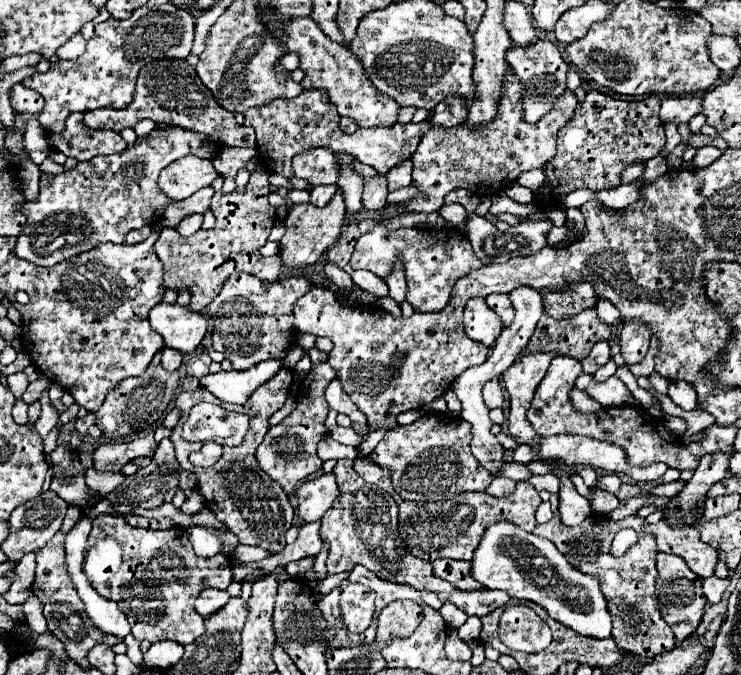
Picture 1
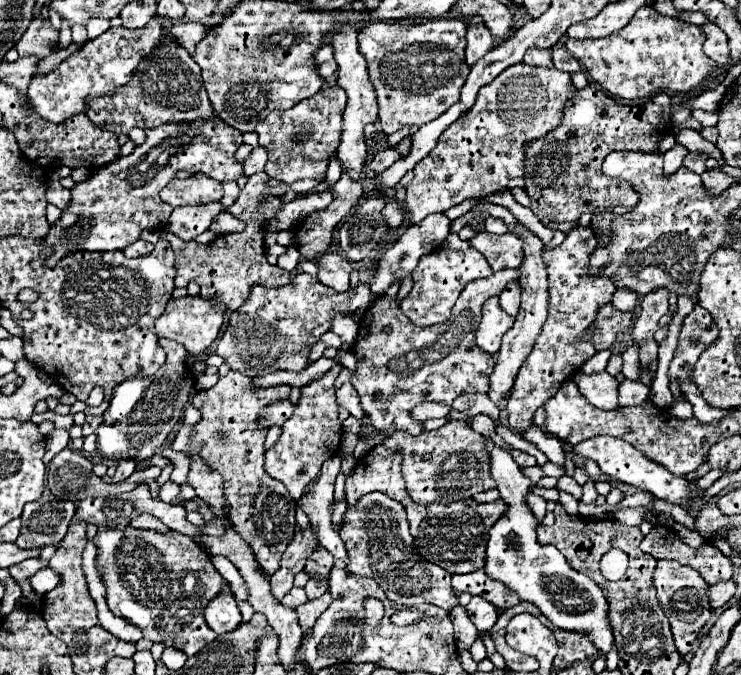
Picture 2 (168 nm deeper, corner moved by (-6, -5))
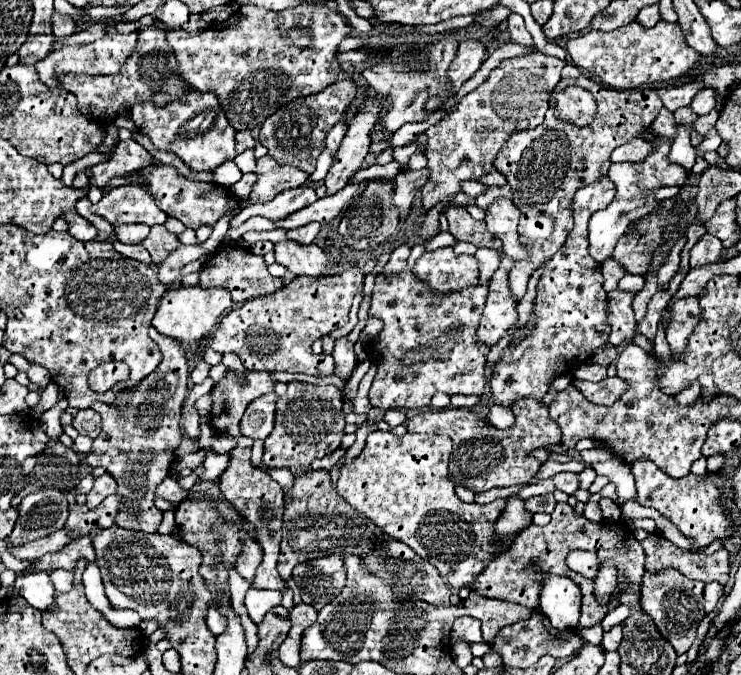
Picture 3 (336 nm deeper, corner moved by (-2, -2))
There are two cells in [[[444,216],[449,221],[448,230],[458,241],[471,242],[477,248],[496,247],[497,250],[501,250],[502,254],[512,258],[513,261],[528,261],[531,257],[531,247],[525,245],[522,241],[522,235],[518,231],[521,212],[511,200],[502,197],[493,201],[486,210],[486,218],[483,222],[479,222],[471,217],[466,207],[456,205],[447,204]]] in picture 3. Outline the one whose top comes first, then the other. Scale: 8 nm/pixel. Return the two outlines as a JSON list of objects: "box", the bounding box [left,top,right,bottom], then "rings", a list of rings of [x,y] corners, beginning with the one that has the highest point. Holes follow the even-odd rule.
[{"box":[484,197,531,261],"rings":[[[504,197],[493,201],[486,210],[484,220],[487,229],[502,243],[502,254],[513,261],[528,261],[531,257],[531,247],[522,241],[518,226],[521,218],[519,208],[511,200]]]},{"box":[444,205,502,249],"rings":[[[449,205],[445,208],[444,216],[449,221],[449,231],[458,241],[471,242],[479,247],[496,247],[502,249],[502,243],[499,238],[487,229],[485,222],[479,222],[471,217],[466,207]]]}]

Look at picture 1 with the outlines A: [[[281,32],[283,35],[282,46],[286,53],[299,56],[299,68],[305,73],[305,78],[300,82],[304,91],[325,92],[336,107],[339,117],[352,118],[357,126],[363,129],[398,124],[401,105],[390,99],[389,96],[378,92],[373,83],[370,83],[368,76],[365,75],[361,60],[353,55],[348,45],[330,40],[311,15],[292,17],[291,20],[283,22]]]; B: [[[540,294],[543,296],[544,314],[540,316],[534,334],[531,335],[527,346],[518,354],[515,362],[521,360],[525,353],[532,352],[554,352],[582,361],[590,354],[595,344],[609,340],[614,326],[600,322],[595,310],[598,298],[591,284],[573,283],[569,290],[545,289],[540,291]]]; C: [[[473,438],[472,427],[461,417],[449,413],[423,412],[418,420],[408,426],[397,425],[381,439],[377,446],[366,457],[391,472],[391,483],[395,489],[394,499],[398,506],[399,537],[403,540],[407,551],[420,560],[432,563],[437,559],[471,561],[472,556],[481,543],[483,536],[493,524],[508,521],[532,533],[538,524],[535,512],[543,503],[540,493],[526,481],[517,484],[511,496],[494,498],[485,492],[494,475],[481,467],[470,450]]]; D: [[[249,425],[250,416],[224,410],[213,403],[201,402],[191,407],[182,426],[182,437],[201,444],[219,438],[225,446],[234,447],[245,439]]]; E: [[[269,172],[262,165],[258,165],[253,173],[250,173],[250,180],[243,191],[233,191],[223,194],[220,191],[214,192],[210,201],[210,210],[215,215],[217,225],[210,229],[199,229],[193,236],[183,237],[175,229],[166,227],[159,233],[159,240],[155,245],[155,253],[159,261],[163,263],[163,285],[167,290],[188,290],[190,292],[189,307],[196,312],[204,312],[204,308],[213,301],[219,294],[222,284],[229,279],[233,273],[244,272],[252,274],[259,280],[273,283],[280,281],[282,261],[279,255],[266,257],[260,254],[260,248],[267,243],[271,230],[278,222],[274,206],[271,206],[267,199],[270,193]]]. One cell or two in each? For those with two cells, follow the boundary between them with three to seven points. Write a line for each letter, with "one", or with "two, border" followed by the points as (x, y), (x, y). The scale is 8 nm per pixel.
A: one
B: two, border (594, 307), (585, 308), (568, 317), (556, 318), (544, 313)
C: two, border (484, 491), (463, 491), (456, 493), (451, 498), (434, 501), (408, 500), (396, 496)
D: one
E: one

